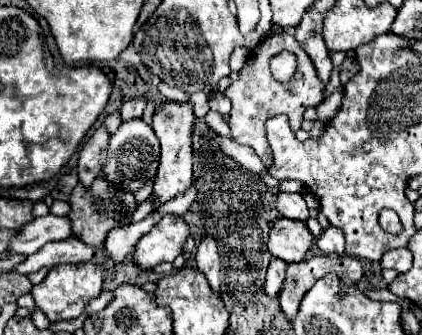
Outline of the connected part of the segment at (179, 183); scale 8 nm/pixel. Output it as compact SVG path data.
M167 102L161 104L157 114L153 116L153 130L161 142L161 164L159 172L153 184L153 210L169 202L171 198L187 192L193 184L193 172L191 172L191 126L193 126L193 106L191 104L177 104L177 102Z

